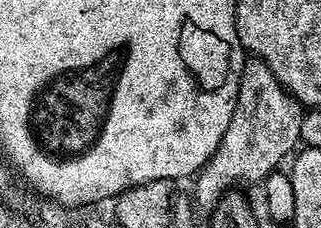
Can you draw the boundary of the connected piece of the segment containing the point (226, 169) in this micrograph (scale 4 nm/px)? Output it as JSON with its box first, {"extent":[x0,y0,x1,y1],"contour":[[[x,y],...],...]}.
{"extent":[192,58,303,209],"contour":[[[247,58],[242,67],[236,109],[232,109],[232,121],[226,123],[226,132],[216,153],[193,180],[195,183],[192,195],[197,206],[212,209],[227,191],[242,185],[238,183],[258,185],[270,172],[277,172],[282,167],[282,158],[286,154],[289,156],[299,146],[303,114],[302,104],[297,103],[283,89],[280,81],[276,81],[272,69],[263,59]]]}

